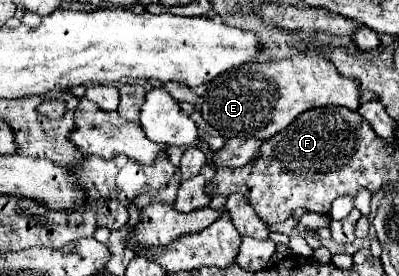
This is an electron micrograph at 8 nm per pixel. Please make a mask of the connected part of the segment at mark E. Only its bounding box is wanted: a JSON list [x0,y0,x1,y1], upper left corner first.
[201,54,359,140]

